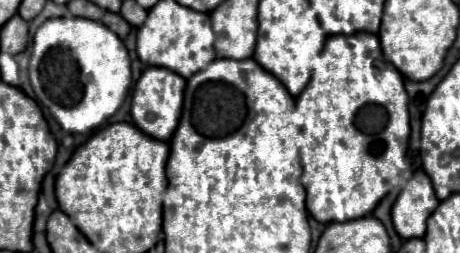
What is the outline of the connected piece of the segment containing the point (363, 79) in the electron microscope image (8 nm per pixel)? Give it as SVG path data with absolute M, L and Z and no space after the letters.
M358 32L352 36L330 36L324 50L314 60L310 84L298 98L302 108L310 108L310 120L302 124L302 184L306 188L306 208L320 224L356 220L368 216L390 192L396 182L410 138L410 114L408 94L404 90L404 78L382 54L376 34Z

